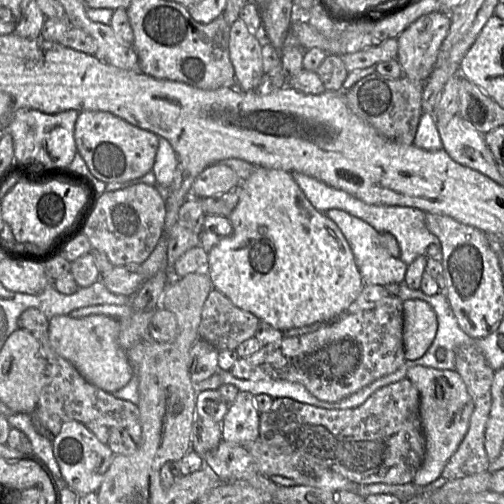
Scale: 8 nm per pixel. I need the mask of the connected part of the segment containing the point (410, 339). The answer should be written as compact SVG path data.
M419 299L404 301L403 309L405 358L416 360L426 353L437 335L437 315L430 304Z

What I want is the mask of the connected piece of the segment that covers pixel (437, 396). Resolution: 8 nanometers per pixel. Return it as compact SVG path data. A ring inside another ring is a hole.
M414 366L407 371L409 379L420 394L419 414L426 439L426 451L422 465L412 483L427 486L437 480L450 457L466 435L474 409L467 387L456 370L439 370L425 366Z

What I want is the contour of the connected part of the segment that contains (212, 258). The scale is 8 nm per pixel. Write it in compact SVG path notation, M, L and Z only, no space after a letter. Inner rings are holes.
M256 166L251 175L241 181L239 188L238 204L228 216L233 226L233 232L230 236L221 237L220 241L208 252L207 273L214 289L224 294L238 308L254 314L259 320L280 331L304 327L317 322L331 322L345 314L360 295L364 282L354 253L341 229L325 213L317 210L311 204L290 172Z

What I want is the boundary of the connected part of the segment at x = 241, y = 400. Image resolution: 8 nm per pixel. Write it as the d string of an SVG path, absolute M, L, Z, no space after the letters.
M239 391L221 423L222 439L246 446L259 438L259 425L260 413L256 409L255 396Z

